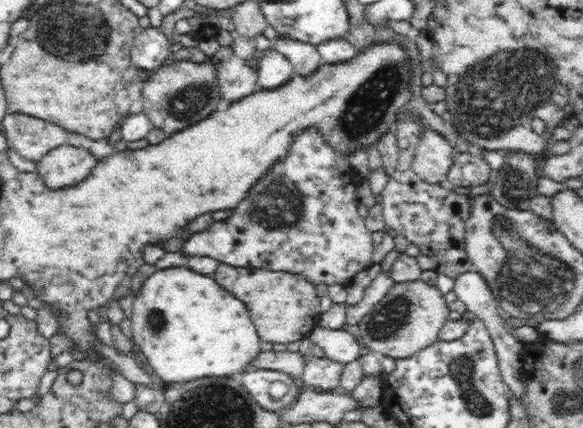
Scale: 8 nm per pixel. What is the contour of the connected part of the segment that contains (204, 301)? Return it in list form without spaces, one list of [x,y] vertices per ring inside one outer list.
[[[185,266],[167,268],[149,276],[136,293],[133,304],[132,343],[139,346],[152,372],[167,384],[187,384],[203,378],[241,378],[254,369],[261,356],[261,337],[246,306],[219,286],[212,276],[191,272]]]

